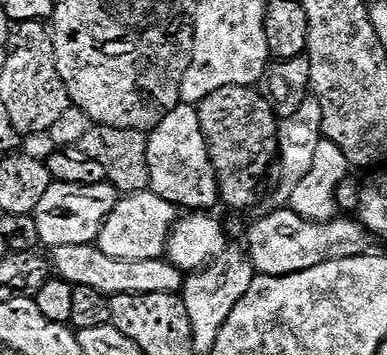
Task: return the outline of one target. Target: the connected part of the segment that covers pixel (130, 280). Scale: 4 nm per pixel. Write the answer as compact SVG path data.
M67 244L66 246L52 247L51 266L56 277L75 286L95 288L95 292L103 292L107 295L114 294L176 294L182 293L186 275L164 257L151 260L115 260L115 256L107 256L96 244L84 246L83 244Z

